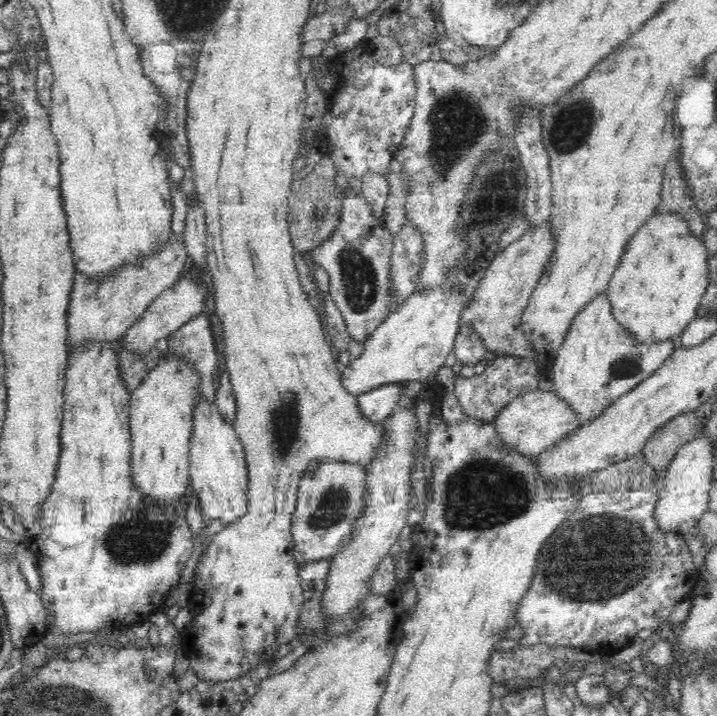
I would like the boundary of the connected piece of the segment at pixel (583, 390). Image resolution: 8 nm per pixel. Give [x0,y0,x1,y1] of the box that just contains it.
[549,290,678,419]

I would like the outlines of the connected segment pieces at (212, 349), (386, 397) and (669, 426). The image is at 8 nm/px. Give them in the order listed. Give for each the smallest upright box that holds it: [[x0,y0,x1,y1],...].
[[167,312,218,404],[358,381,406,422],[642,411,699,474]]

